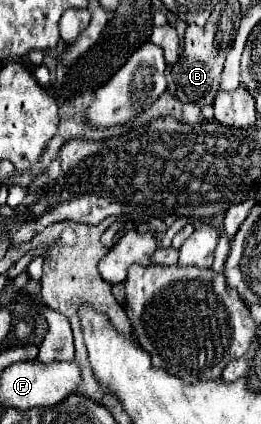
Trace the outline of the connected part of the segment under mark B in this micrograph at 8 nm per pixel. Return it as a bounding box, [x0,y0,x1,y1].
[171,16,241,106]

